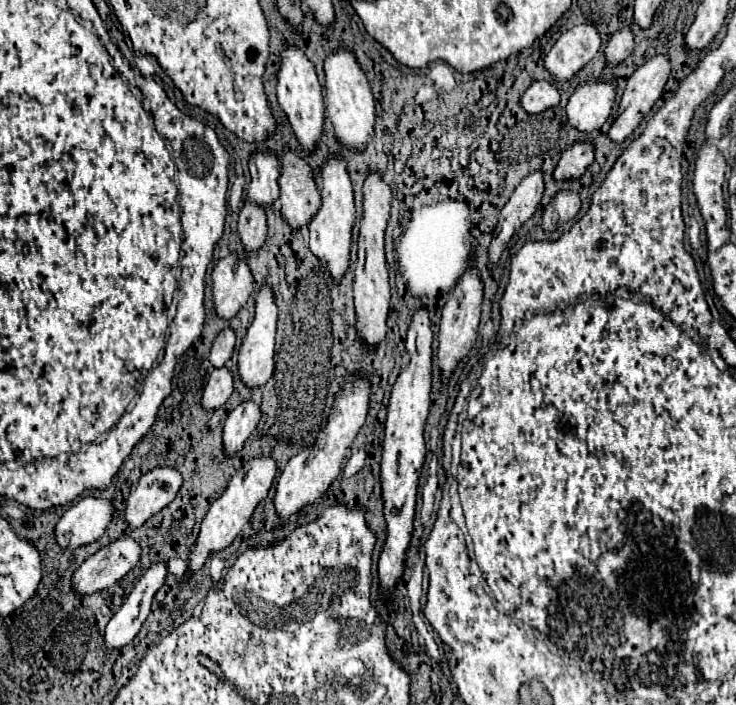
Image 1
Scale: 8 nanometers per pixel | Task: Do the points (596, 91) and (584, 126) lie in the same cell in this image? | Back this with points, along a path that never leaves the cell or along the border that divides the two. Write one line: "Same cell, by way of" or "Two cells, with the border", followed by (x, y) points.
Same cell, by way of (587, 108)

